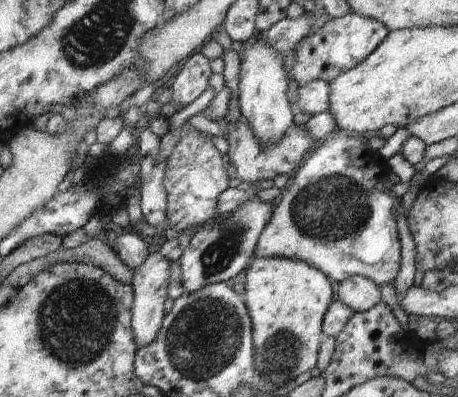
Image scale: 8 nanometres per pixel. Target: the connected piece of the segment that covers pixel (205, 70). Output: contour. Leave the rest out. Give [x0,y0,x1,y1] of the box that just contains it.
[171,52,212,111]

